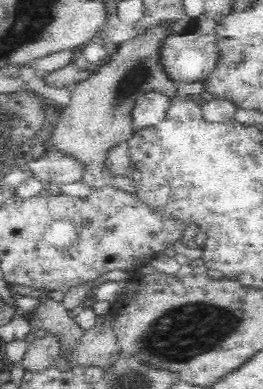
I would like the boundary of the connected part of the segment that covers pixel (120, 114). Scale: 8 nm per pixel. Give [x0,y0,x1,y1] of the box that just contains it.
[51,18,179,189]

